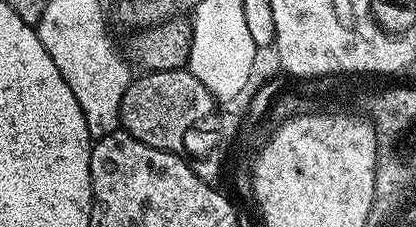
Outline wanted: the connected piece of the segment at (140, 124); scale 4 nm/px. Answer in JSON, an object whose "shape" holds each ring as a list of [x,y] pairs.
{"shape":[[[187,69],[148,71],[140,74],[133,78],[132,84],[122,97],[120,127],[154,149],[180,155],[185,150],[184,142],[188,130],[203,124],[211,116],[208,114],[212,111],[214,94]]]}

